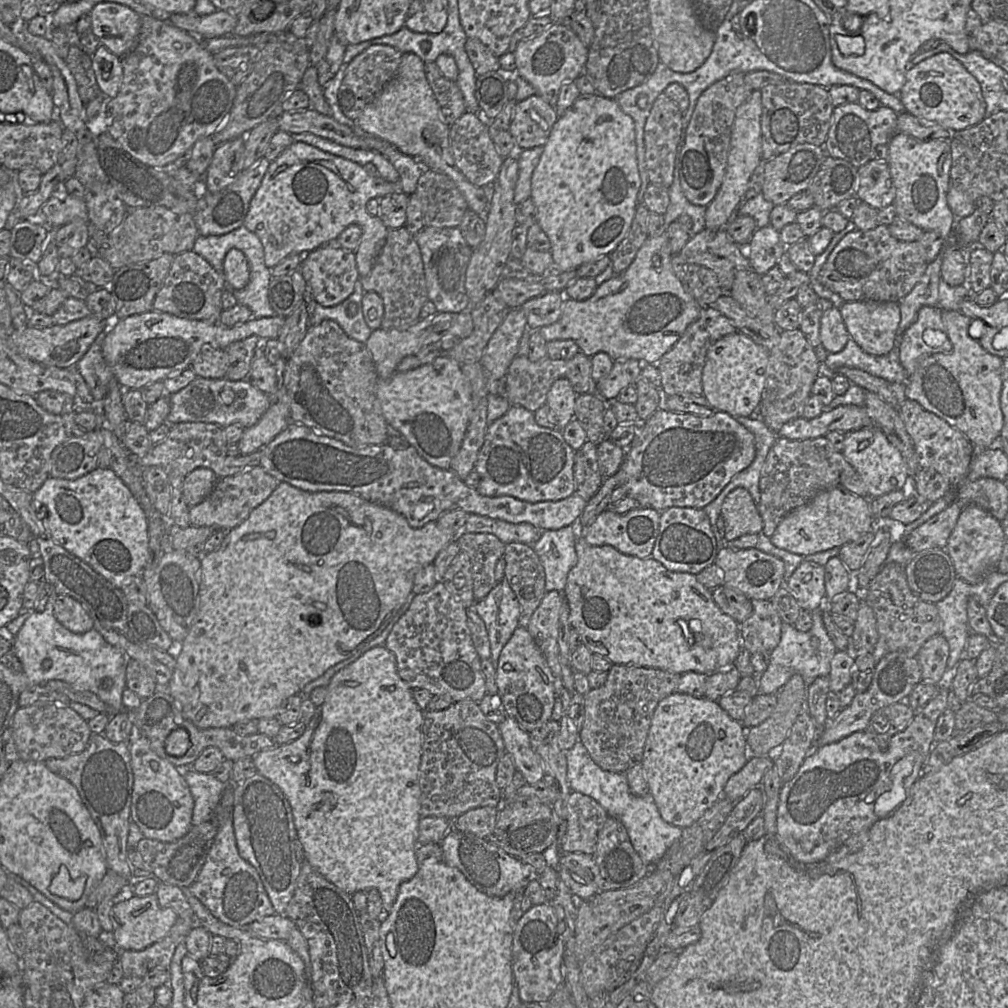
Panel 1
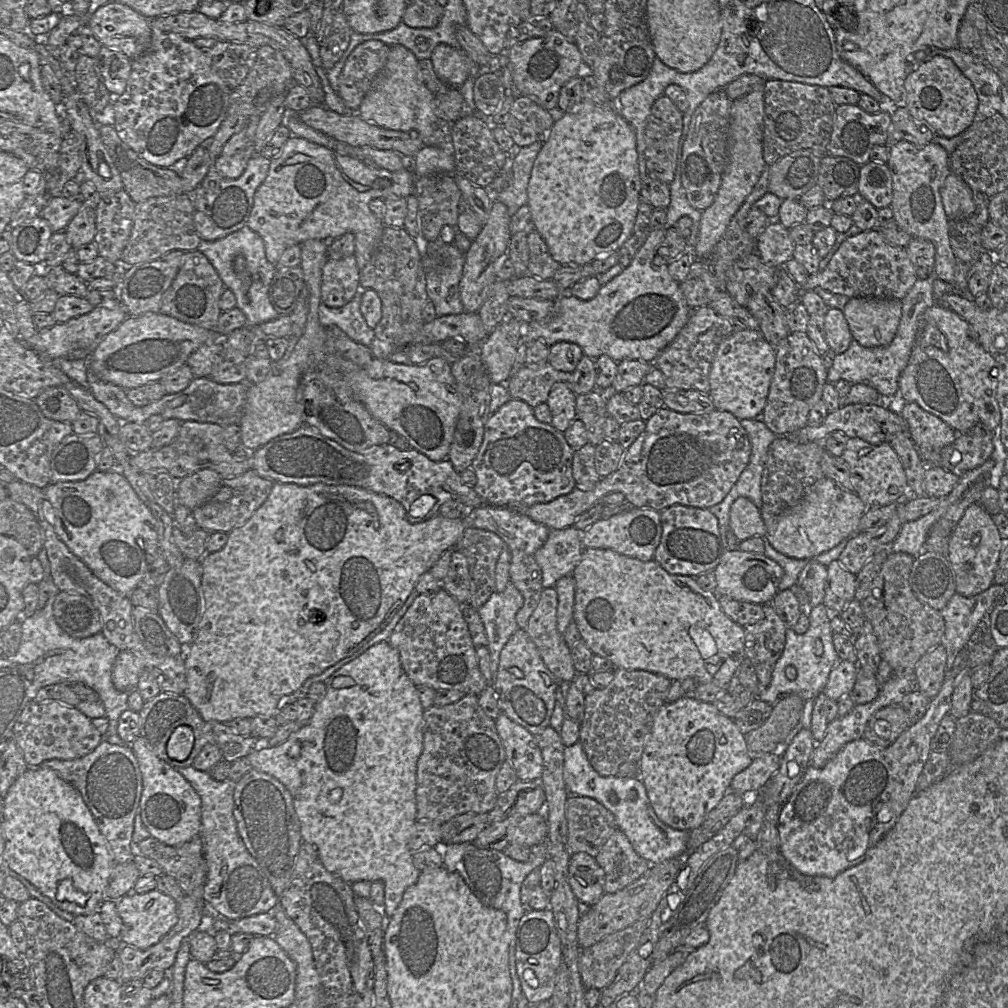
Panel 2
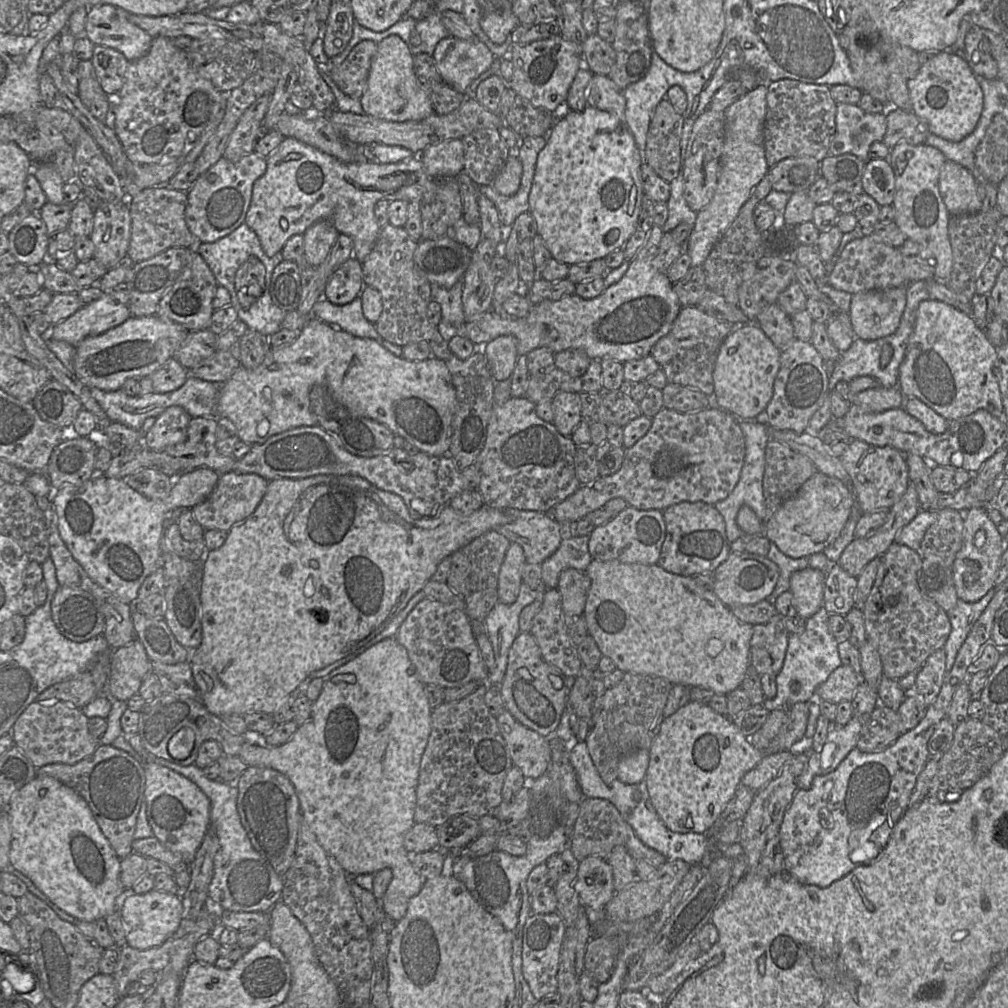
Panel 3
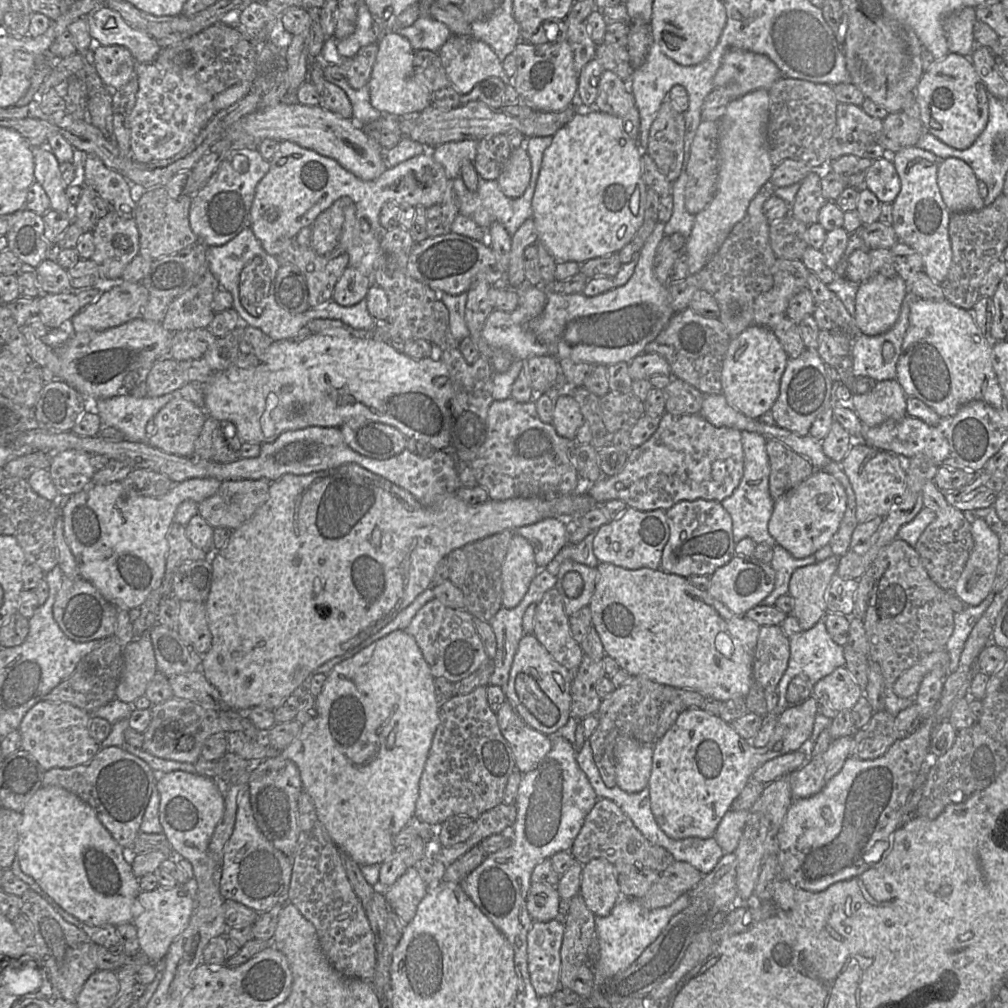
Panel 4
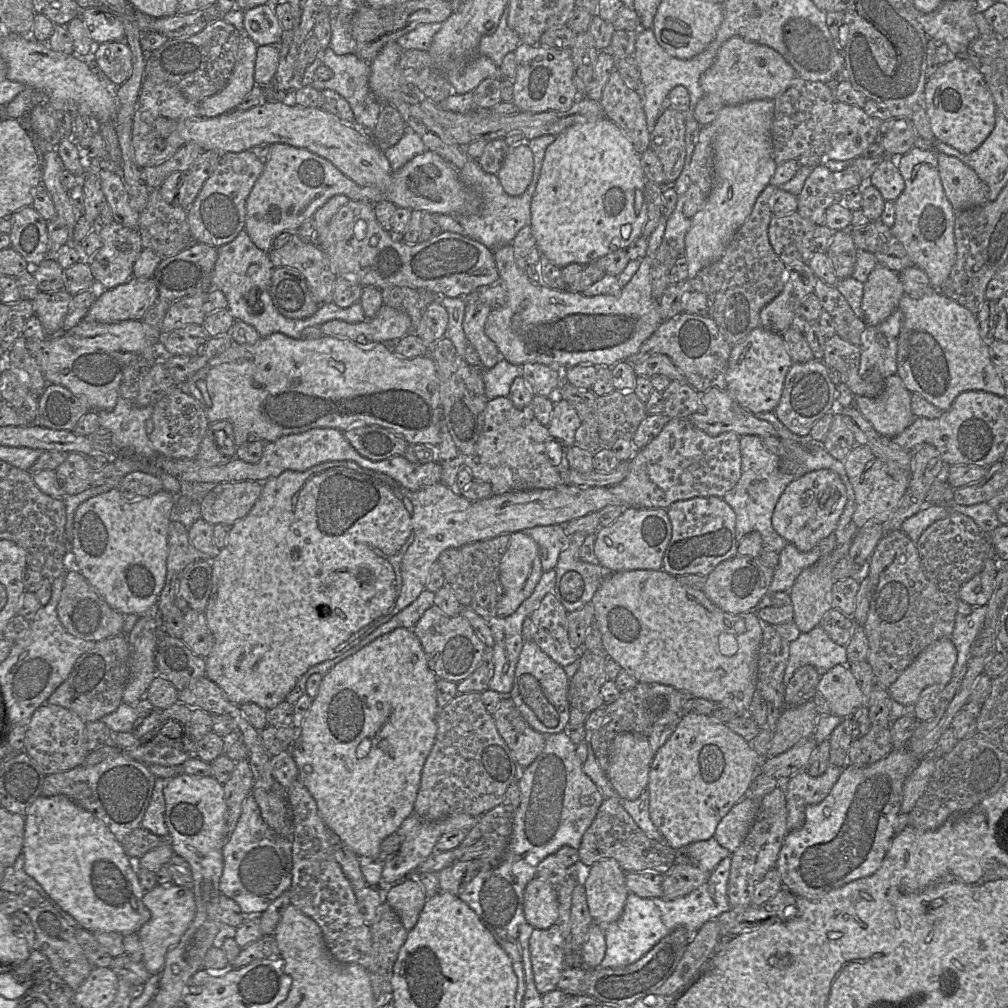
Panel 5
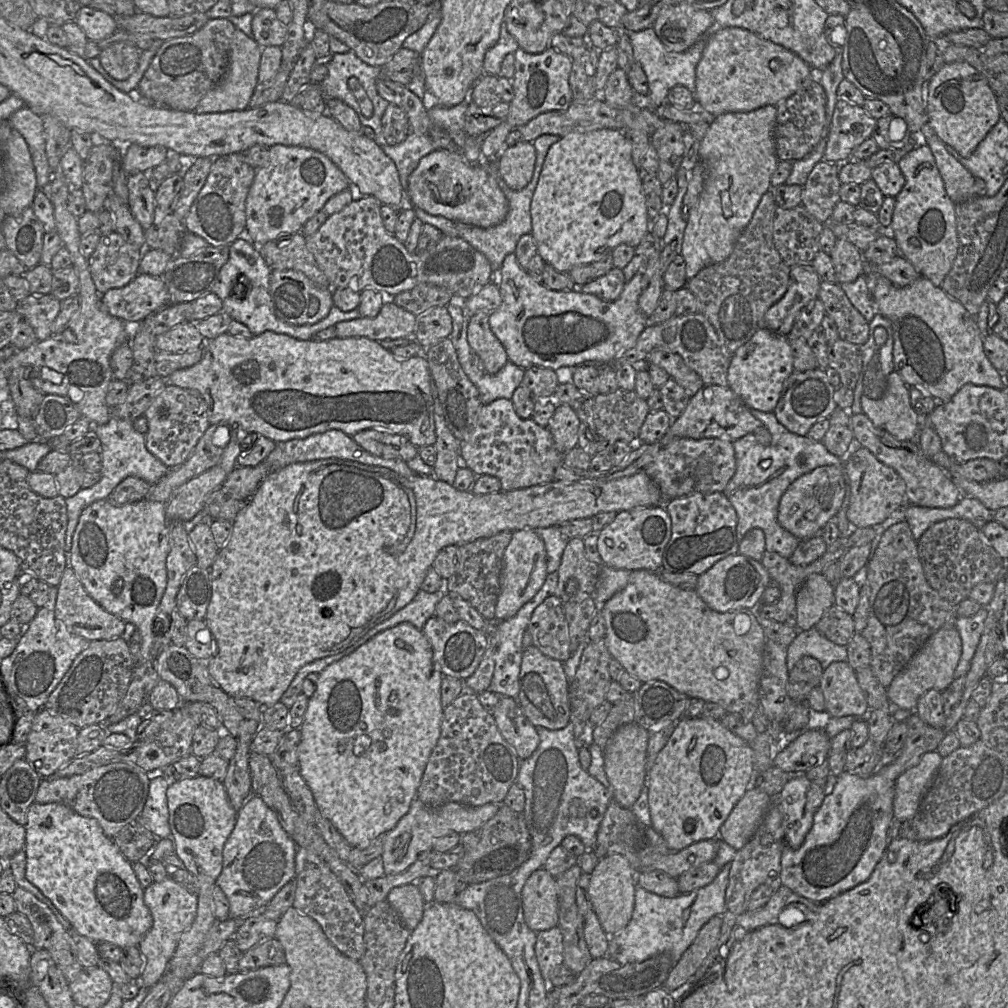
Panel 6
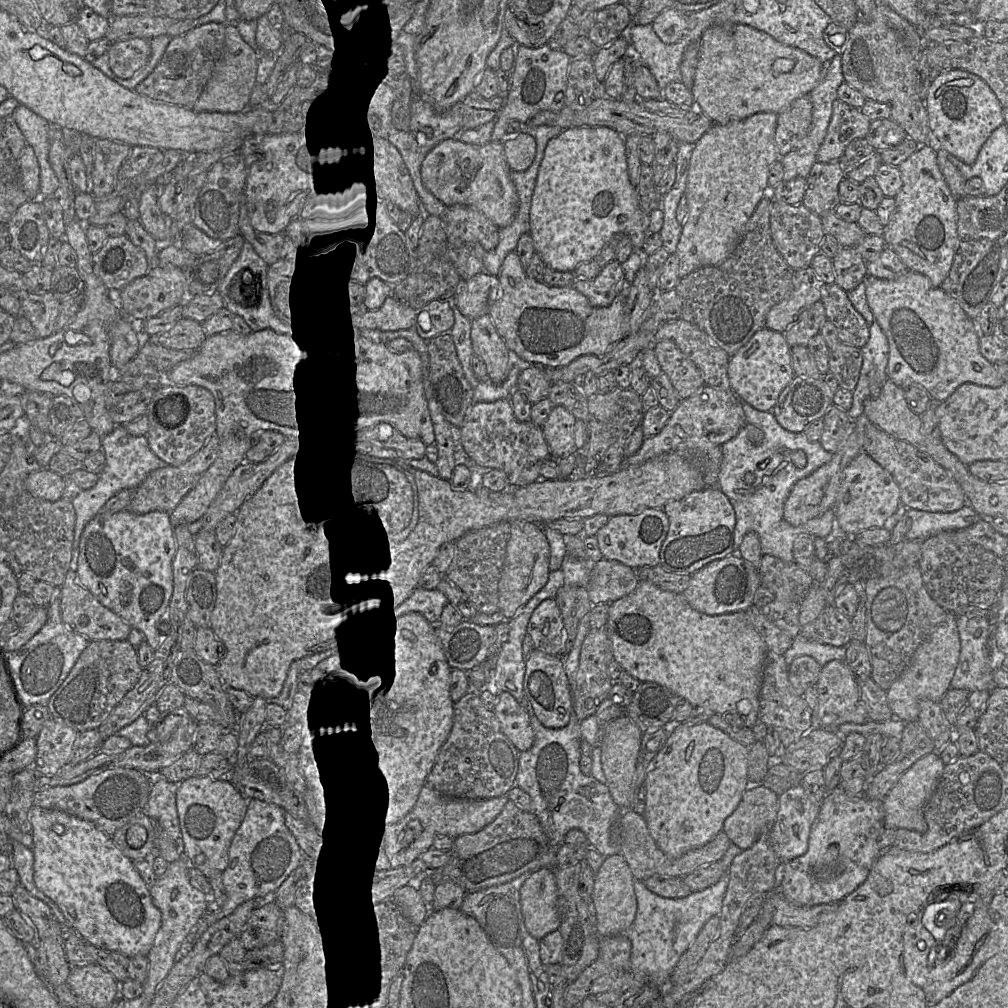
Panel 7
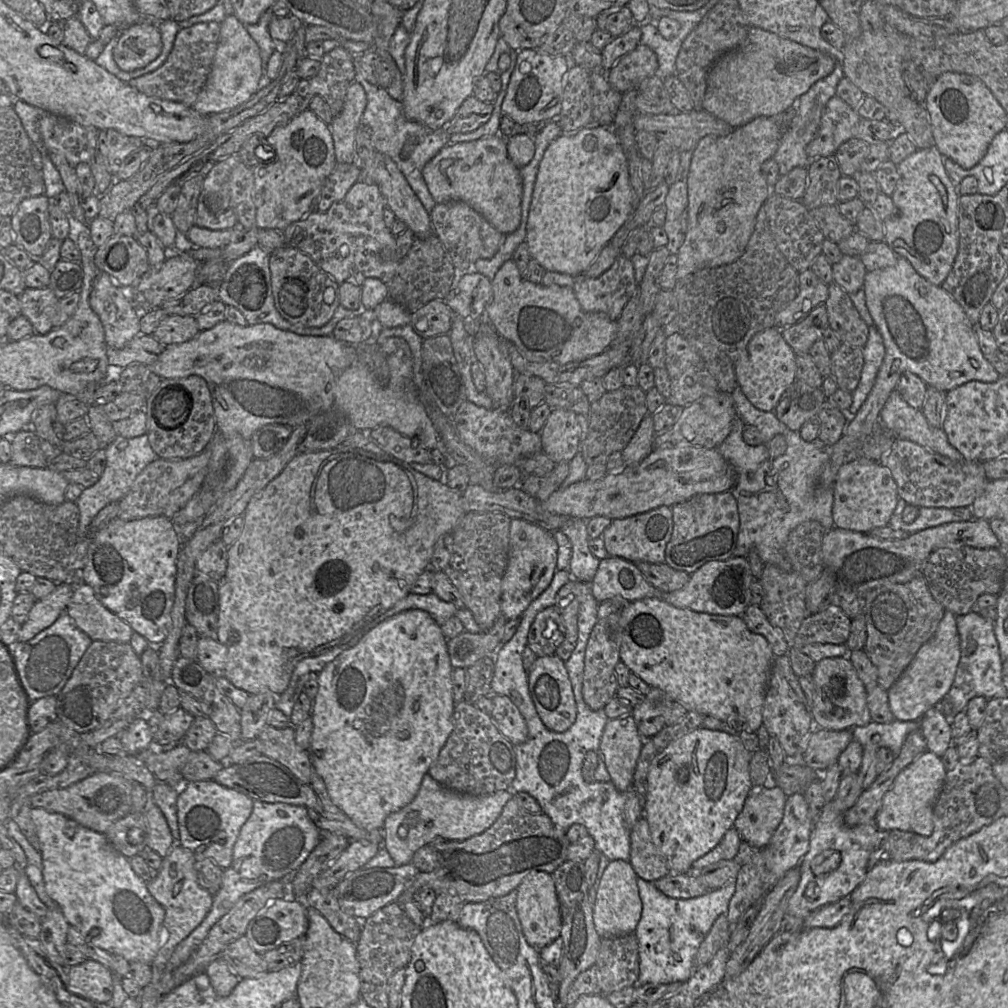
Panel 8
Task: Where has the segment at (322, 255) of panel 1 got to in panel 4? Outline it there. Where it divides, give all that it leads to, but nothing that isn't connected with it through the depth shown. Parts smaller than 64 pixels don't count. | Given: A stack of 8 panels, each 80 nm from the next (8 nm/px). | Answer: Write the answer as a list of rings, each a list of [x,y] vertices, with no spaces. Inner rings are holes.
[[[348,266],[335,284],[332,300],[340,306],[353,306],[365,298],[369,287],[370,279]]]

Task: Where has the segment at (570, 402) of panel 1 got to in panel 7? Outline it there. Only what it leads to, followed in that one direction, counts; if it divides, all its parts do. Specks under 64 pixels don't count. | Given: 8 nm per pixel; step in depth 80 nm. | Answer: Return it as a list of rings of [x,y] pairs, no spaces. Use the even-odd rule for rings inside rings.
[[[554,406],[542,426],[551,457],[562,459],[576,453],[575,416],[563,406]]]

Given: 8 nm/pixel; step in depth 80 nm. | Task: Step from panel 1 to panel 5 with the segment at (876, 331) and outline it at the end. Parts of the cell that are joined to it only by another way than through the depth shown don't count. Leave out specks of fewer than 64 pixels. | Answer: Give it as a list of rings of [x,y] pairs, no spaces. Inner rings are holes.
[[[879,264],[863,284],[863,321],[867,326],[876,326],[898,308],[898,302],[905,294],[904,287],[897,272]]]

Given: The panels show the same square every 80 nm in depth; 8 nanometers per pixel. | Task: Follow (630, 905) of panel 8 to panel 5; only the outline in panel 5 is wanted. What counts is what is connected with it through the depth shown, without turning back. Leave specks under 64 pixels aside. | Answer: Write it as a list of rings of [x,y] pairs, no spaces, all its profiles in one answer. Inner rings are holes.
[[[604,858],[588,867],[583,886],[594,923],[613,923],[623,914],[629,894],[625,873],[613,858]]]

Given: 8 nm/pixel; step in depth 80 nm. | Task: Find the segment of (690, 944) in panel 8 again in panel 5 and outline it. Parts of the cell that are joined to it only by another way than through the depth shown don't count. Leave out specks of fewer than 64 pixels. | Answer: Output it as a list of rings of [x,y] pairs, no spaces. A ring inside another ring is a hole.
[[[731,856],[723,859],[710,873],[706,883],[688,895],[674,899],[641,898],[629,893],[623,914],[613,923],[599,924],[606,941],[606,951],[599,967],[621,968],[628,966],[652,949],[661,939],[677,927],[684,927],[690,934],[695,934],[706,922],[717,919],[730,911],[727,895]]]

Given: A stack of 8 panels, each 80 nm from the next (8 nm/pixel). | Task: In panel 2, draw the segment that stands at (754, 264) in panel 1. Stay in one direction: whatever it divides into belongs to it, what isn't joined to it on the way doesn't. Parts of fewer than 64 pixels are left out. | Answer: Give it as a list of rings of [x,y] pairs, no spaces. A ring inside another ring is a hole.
[[[771,219],[768,225],[757,236],[757,255],[770,266],[781,267],[792,258],[796,245],[789,236],[787,228],[777,219]]]

